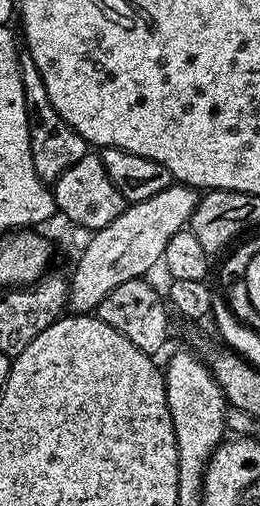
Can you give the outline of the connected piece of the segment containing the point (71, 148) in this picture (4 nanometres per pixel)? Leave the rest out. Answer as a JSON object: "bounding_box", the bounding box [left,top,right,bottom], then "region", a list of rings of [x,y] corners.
{"bounding_box":[18,54,91,184],"region":[[[28,54],[20,55],[18,62],[23,80],[24,104],[29,117],[29,139],[35,172],[41,182],[52,184],[59,180],[59,176],[63,176],[63,172],[67,172],[67,168],[83,160],[83,156],[90,153],[91,147],[83,140],[83,136],[79,136],[79,132],[75,132],[75,128],[71,128],[71,124],[67,124],[67,120],[63,120],[63,116],[59,116],[59,112],[55,112],[51,96],[47,96],[47,88],[43,88],[39,70]]]}

